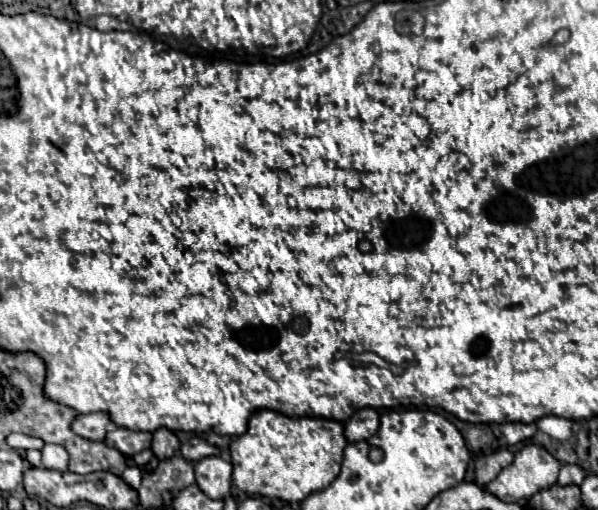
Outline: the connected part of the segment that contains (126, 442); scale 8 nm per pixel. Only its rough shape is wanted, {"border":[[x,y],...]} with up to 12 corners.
{"border":[[112,426],[106,444],[134,456],[152,444],[152,432]]}

